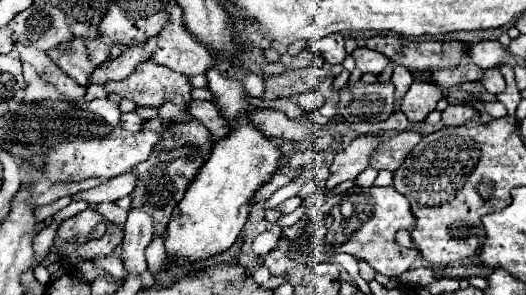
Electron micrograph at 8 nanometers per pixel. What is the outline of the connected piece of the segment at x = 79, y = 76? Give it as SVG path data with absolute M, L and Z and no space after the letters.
M73 38L57 46L55 64L81 86L89 84L89 76L95 70L95 66L87 58L87 48L85 48L83 38Z

